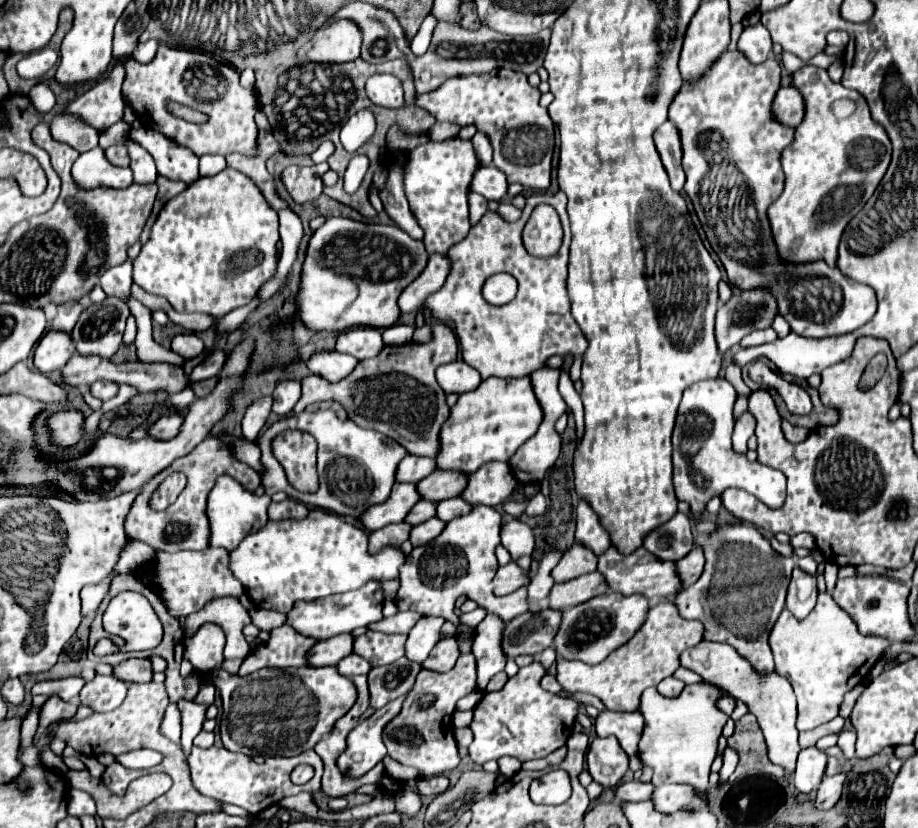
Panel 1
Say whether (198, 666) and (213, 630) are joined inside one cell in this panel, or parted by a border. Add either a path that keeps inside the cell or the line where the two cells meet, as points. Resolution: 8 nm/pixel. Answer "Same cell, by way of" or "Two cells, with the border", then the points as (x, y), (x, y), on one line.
Same cell, by way of (205, 648)

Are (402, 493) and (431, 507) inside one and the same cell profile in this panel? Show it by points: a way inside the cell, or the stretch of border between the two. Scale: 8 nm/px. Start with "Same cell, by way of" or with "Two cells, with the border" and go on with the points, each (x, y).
Two cells, with the border (405, 521), (407, 514), (415, 507), (415, 504), (418, 504), (422, 499)

